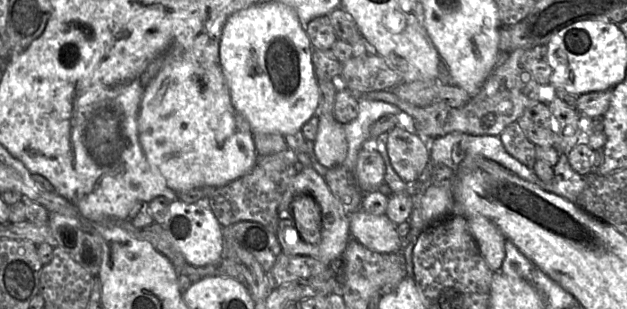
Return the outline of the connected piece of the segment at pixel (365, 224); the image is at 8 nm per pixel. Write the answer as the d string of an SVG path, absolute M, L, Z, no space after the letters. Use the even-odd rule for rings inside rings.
M358 209L349 216L349 229L352 238L379 253L400 252L403 246L396 225L386 214L373 215Z

